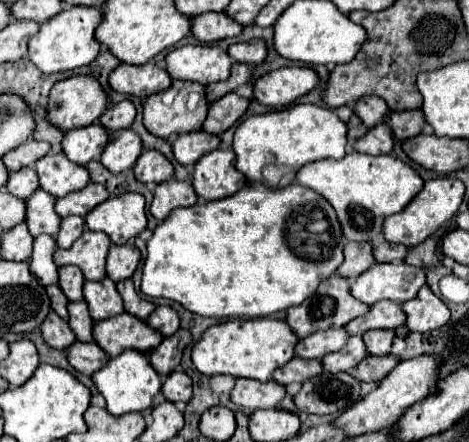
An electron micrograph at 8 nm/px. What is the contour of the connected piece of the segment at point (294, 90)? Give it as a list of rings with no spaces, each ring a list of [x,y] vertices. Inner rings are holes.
[[[283,67],[269,71],[253,83],[253,97],[261,105],[285,107],[319,85],[319,77],[309,67]]]

